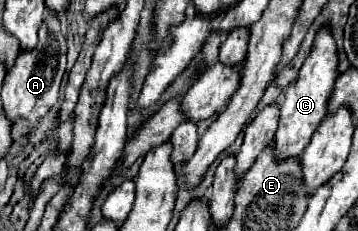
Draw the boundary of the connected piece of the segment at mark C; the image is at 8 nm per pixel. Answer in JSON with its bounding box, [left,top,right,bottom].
[274,27,338,157]

